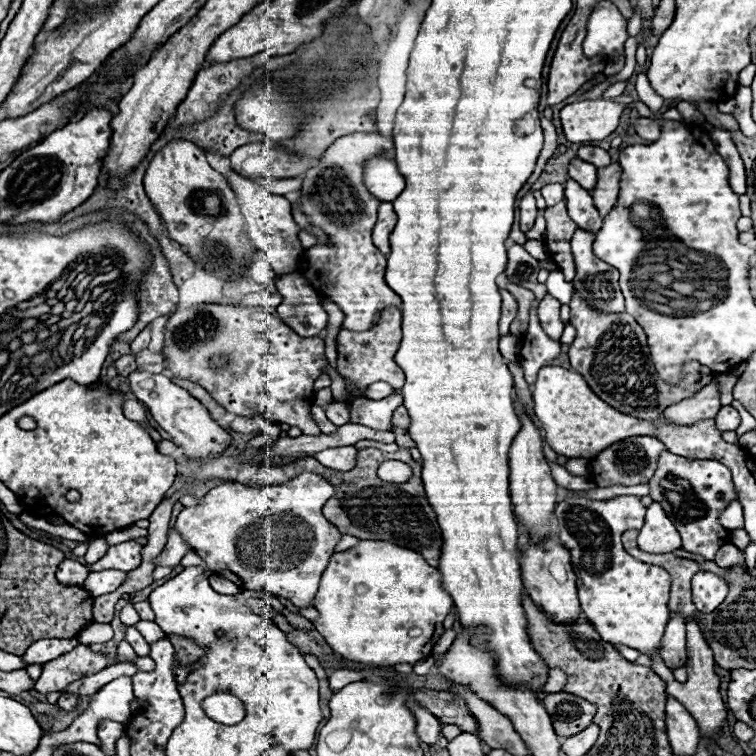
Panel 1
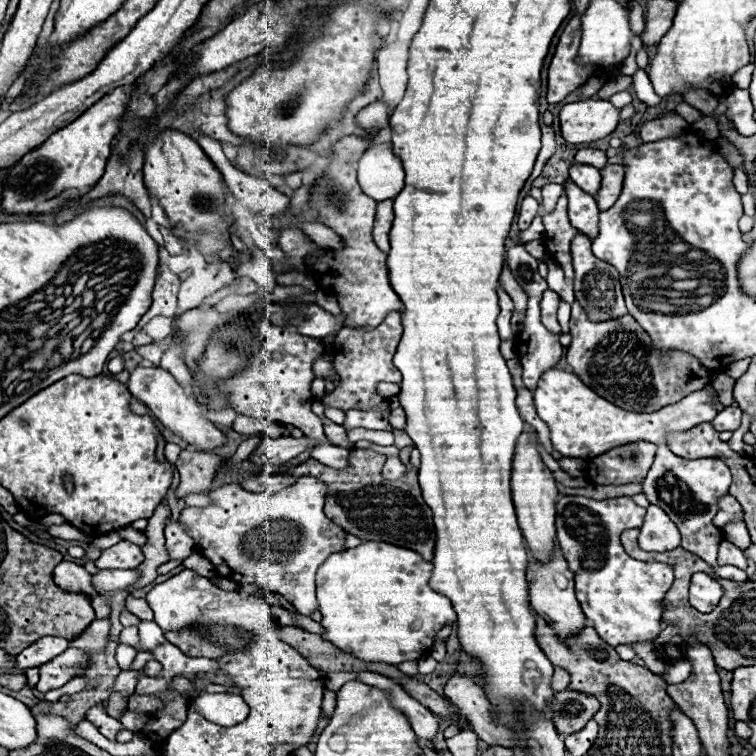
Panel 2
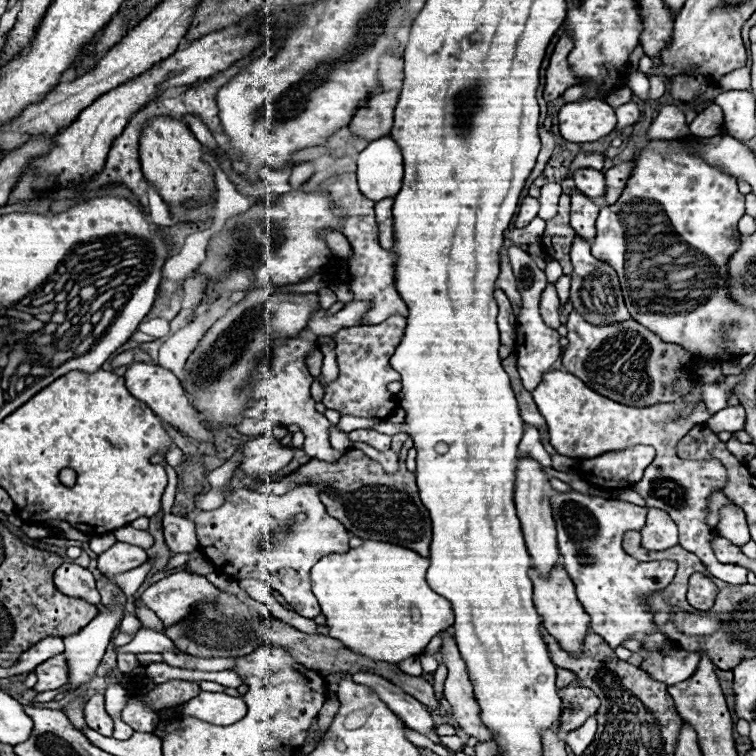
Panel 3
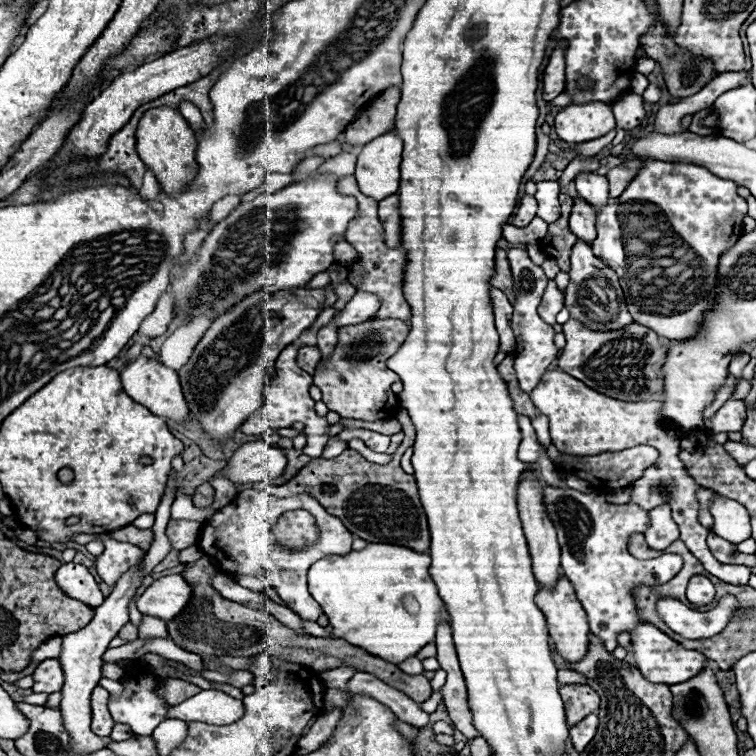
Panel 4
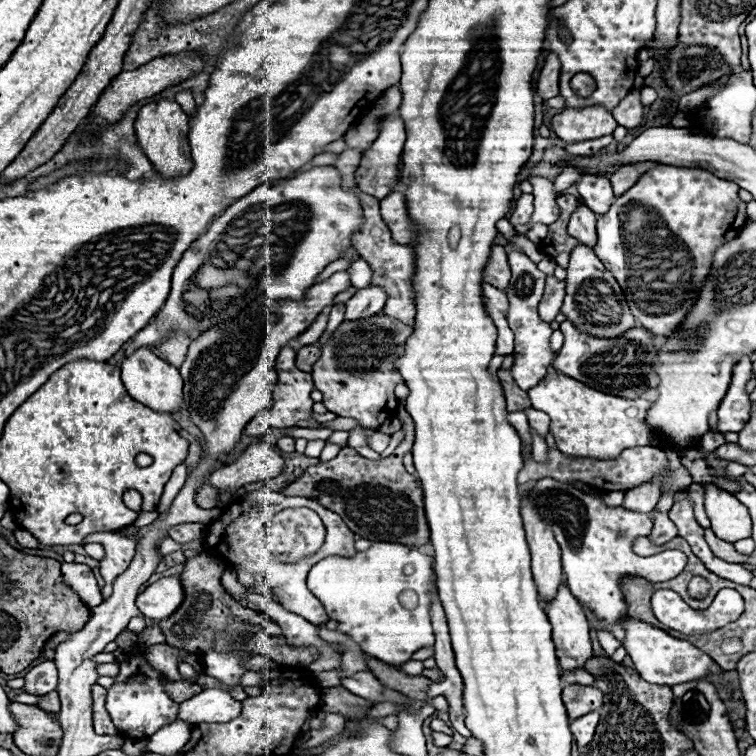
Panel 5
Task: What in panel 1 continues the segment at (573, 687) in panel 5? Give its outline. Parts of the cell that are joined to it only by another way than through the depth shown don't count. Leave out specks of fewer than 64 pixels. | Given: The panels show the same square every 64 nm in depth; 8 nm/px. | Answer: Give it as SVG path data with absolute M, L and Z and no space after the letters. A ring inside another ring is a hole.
M568 692L546 694L542 704L552 718L552 726L556 734L564 738L582 732L596 714L596 706L592 702Z

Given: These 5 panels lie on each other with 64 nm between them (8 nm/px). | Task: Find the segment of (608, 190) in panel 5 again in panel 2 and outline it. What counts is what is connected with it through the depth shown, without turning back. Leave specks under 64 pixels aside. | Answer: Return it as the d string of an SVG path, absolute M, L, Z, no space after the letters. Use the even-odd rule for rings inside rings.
M572 164L570 180L578 188L588 192L590 196L596 196L598 190L600 190L600 170L598 168L590 168L586 164Z

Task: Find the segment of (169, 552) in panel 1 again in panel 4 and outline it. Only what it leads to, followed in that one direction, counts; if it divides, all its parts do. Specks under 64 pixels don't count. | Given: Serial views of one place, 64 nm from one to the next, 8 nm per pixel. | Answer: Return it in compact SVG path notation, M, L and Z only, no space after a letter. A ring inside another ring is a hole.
M170 520L166 528L166 536L170 538L174 550L184 550L188 546L198 544L200 540L200 522L188 522L188 520Z

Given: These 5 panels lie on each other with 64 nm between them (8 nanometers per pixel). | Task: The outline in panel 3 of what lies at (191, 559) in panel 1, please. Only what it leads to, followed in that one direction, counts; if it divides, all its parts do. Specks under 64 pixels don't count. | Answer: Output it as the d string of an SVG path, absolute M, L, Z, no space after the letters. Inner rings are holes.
M200 557L195 560L190 560L187 562L187 565L191 568L191 570L201 576L206 576L209 573L215 571L214 565L206 561L203 557Z

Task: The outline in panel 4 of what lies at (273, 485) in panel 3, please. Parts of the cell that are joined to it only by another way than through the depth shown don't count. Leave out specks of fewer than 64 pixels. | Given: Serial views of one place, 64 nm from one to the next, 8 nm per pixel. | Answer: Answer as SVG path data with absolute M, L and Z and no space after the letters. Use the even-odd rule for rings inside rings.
M400 408L396 418L402 418L402 430L406 438L392 454L392 460L388 464L368 462L358 452L348 448L332 460L316 458L308 462L290 482L282 486L270 486L268 490L280 498L292 494L314 496L330 514L338 516L354 536L364 538L368 542L398 544L398 546L412 548L416 552L428 550L430 532L428 532L424 508L420 504L416 480L412 474L406 474L400 466L400 458L404 450L414 444L414 424L410 422L410 416L404 408Z

